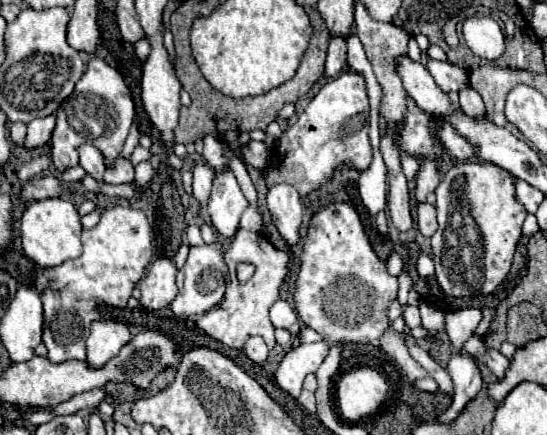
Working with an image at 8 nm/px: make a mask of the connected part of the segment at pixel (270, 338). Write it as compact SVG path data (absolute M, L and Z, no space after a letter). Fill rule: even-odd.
M238 229L232 239L220 237L220 245L222 245L224 261L228 265L228 275L230 275L228 289L226 289L224 299L216 307L212 307L210 311L206 311L204 315L196 319L196 325L202 331L206 331L212 339L222 341L224 345L234 347L234 349L242 349L244 341L250 335L260 335L264 337L268 349L272 351L276 341L274 341L274 327L268 319L268 309L280 295L280 285L286 277L288 255L284 251L278 251L264 235L252 233L246 229ZM236 257L244 257L244 261L250 261L256 265L256 273L244 285L236 281Z

